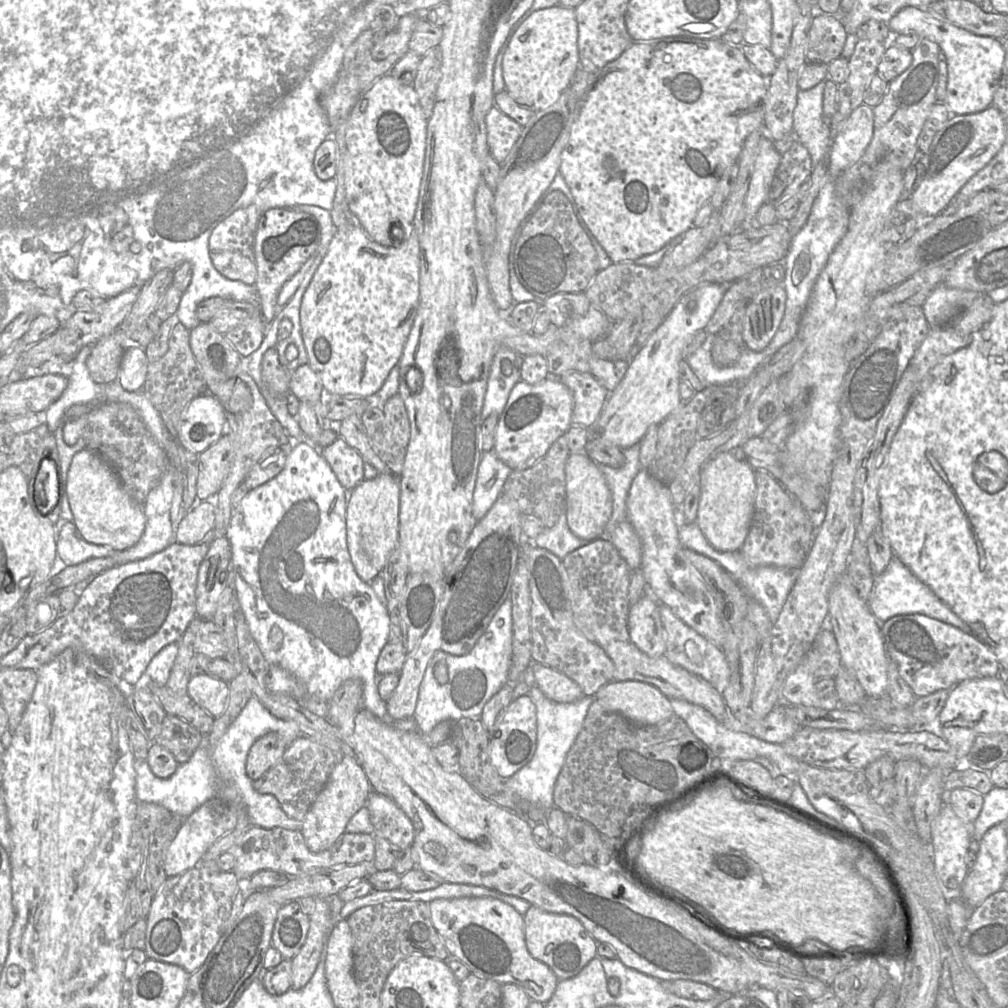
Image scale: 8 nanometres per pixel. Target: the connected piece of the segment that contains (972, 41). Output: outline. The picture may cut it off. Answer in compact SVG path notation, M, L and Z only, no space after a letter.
M913 6L902 8L887 23L896 34L915 32L940 47L946 57L948 78L945 101L939 103L944 103L953 115L977 113L992 105L1005 58L1001 40L973 34Z

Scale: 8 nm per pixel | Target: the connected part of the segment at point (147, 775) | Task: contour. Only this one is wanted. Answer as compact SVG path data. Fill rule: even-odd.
M252 696L215 745L208 747L206 737L205 743L195 750L188 761L180 763L170 777L157 777L147 761L135 759L135 794L138 802L155 803L180 818L186 818L202 804L218 796L222 787L226 787L238 795L252 825L263 828L299 829L300 823L284 812L274 795L260 793L253 788L253 780L246 772L246 760L251 746L269 732L279 733L285 740L286 747L302 735L294 721L277 718Z

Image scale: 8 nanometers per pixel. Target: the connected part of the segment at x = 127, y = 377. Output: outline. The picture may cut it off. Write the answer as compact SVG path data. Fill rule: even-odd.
M132 346L124 352L118 380L127 391L142 389L148 373L148 359L144 348Z

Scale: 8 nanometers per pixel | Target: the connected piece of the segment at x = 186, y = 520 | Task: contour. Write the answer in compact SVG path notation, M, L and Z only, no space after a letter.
M202 502L191 509L178 524L174 541L185 545L201 542L214 528L215 510L212 502Z

